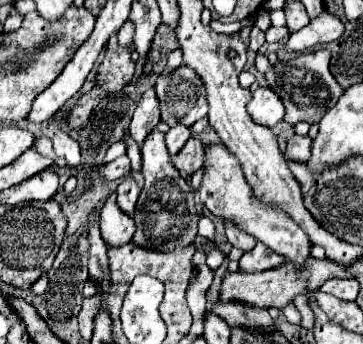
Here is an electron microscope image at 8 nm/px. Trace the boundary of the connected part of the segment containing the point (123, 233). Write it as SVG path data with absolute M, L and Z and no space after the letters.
M110 195L102 207L100 231L102 231L102 239L110 247L122 247L124 243L128 243L132 239L132 235L136 231L134 219L124 215L116 207L116 195Z

